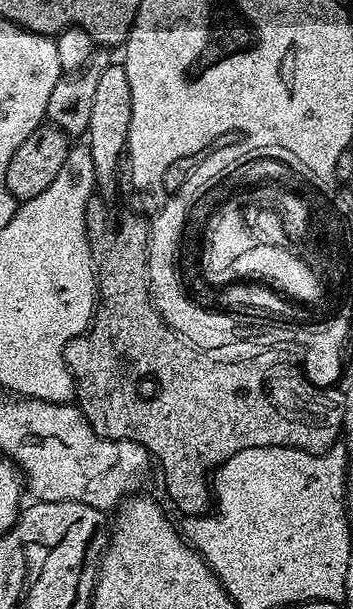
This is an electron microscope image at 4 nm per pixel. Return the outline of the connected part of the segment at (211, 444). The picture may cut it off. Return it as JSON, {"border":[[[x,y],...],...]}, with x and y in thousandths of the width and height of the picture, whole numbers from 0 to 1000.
{"border":[[[252,322],[241,328],[241,373],[252,383],[241,401],[263,455],[263,494],[238,535],[184,555],[178,571],[184,594],[207,612],[215,658],[266,709],[295,719],[391,726],[436,754],[445,750],[467,783],[467,805],[524,847],[555,847],[595,836],[598,798],[586,783],[688,736],[813,732],[875,739],[890,731],[873,708],[768,683],[739,665],[731,644],[694,647],[683,640],[677,647],[666,634],[643,631],[637,608],[620,611],[609,598],[569,598],[552,573],[487,562],[487,548],[448,529],[445,517],[419,511],[411,450],[399,445],[422,432],[422,371],[408,363],[354,358],[329,365],[292,327]]]}

